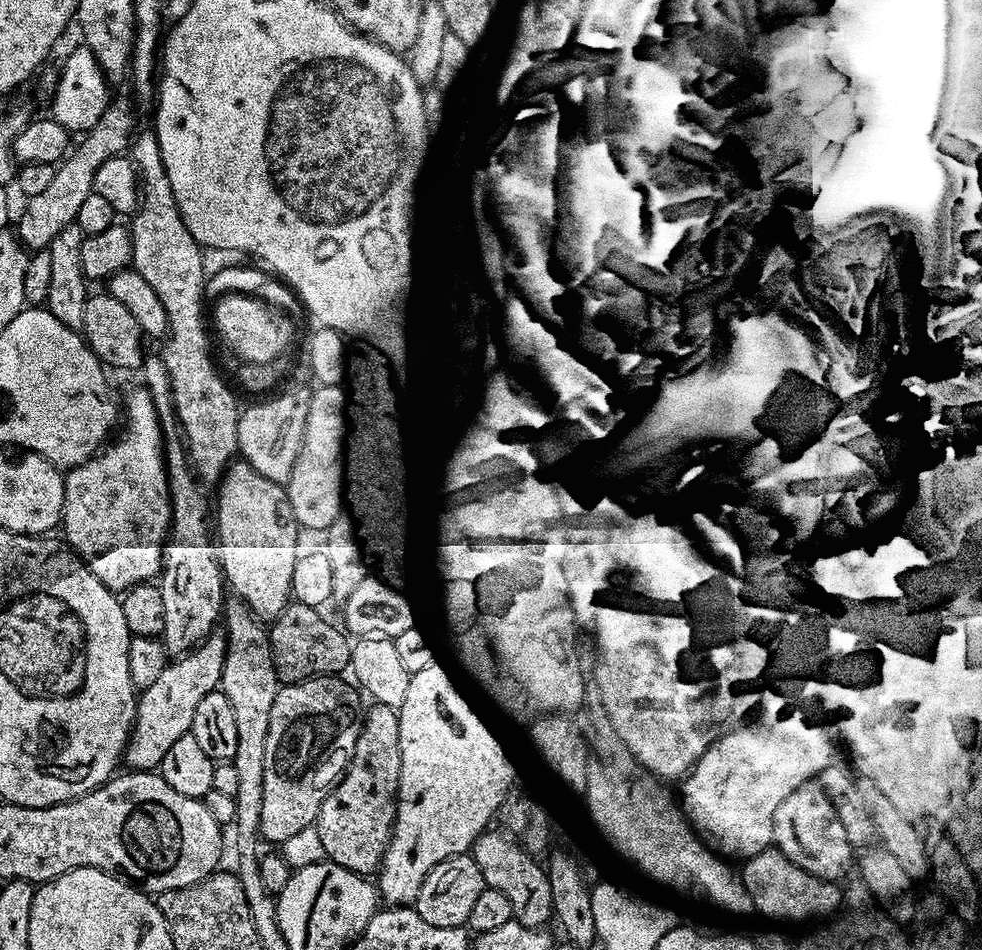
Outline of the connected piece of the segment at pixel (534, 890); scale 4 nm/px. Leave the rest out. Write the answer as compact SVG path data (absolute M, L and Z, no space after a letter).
M485 830L470 849L470 855L475 860L485 885L493 888L495 892L501 892L506 898L506 902L510 902L513 920L517 920L526 928L543 929L545 927L544 923L553 919L547 871L541 865L539 868L532 861L535 859L513 839L499 831L496 831L497 833L492 831Z

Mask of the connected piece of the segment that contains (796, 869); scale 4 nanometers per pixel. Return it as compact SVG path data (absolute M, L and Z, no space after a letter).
M770 846L757 856L747 857L748 864L742 868L746 887L752 894L755 909L772 920L793 920L800 924L815 916L824 916L840 904L840 884L813 874L803 863L795 864L782 849Z

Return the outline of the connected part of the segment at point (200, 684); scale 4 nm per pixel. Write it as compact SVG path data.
M212 638L206 639L194 651L173 659L166 666L166 670L162 670L162 675L154 681L154 686L145 688L139 693L136 702L136 719L132 721L132 734L128 738L128 746L122 757L123 763L129 769L137 772L159 769L162 758L166 758L166 750L170 750L170 746L174 746L174 742L178 742L178 738L191 733L194 710L198 710L198 702L202 702L202 698L206 698L206 694L217 691L220 687L222 666L224 665L224 644L220 642L215 644L214 641L215 639Z

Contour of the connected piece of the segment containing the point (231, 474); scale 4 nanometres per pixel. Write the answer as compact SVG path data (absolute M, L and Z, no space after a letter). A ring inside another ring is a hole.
M233 462L224 469L224 474L218 481L219 488L220 493L217 494L216 500L214 496L214 536L218 541L220 568L224 572L227 587L236 591L233 592L235 599L243 600L257 620L271 622L278 614L282 614L284 607L292 600L294 562L298 555L298 525L292 518L284 484L263 477L248 464Z

